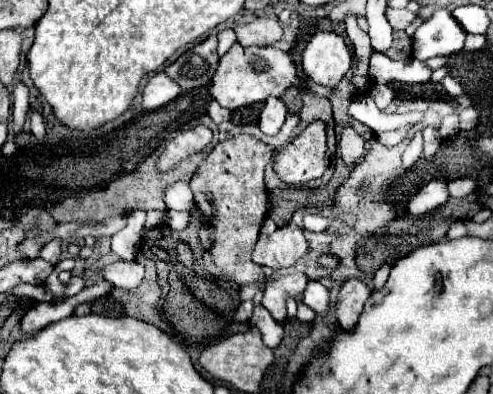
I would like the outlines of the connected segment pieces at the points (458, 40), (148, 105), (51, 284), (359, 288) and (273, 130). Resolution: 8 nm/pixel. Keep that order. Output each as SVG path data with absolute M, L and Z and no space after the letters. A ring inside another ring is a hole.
M438 9L416 29L412 37L412 53L418 61L426 61L438 55L452 55L464 47L464 37L466 31L452 17L452 13Z
M160 71L152 75L146 83L142 91L142 107L146 111L154 111L154 109L168 105L178 95L180 95L180 87L164 71Z
M56 271L46 279L46 285L54 297L62 297L64 295L66 285L58 279Z
M352 277L352 279L346 279L342 283L338 297L336 297L334 313L344 329L350 329L356 325L358 315L362 311L362 305L370 293L372 293L370 287L360 277Z
M270 97L264 101L264 109L260 113L260 119L258 119L258 125L260 129L266 133L266 135L276 135L284 123L284 117L286 117L286 105L282 99L278 97Z

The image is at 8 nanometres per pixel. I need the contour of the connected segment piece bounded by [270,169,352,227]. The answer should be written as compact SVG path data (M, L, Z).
M350 169L344 171L334 171L332 179L328 185L318 187L318 189L272 189L270 191L270 217L278 227L288 223L292 215L300 209L314 207L314 209L324 209L334 205L334 195L338 187L350 177Z

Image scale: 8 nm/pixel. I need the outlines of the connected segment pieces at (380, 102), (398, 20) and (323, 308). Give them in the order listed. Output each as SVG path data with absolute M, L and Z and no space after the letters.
M374 85L374 89L370 91L370 95L376 101L378 109L386 109L386 105L390 105L390 101L394 97L394 91L388 85Z
M386 9L386 17L388 17L388 21L390 21L390 25L392 25L394 29L406 29L416 15L412 15L412 13L408 13L408 11Z
M308 281L306 289L304 289L304 303L316 311L316 315L322 315L328 311L330 307L330 295L328 289L318 283L318 281Z

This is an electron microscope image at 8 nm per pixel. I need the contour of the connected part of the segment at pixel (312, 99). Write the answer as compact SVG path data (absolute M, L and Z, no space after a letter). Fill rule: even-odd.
M306 93L304 95L304 107L302 107L300 117L302 117L302 123L298 125L298 129L300 127L306 127L310 121L322 119L326 123L328 141L330 143L336 143L336 139L334 139L334 117L332 117L332 103L330 103L330 99L320 97L320 95Z

